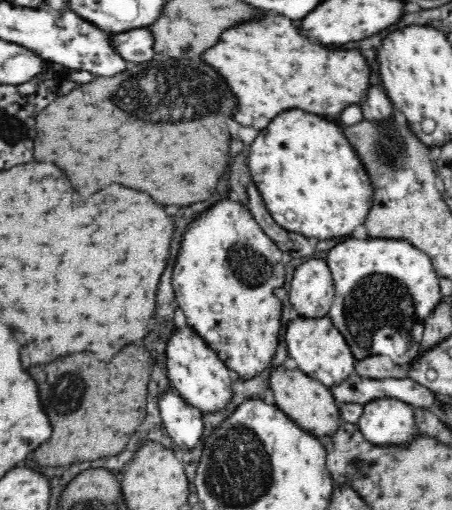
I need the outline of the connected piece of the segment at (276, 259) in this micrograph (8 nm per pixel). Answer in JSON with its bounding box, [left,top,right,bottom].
[172,202,284,380]

